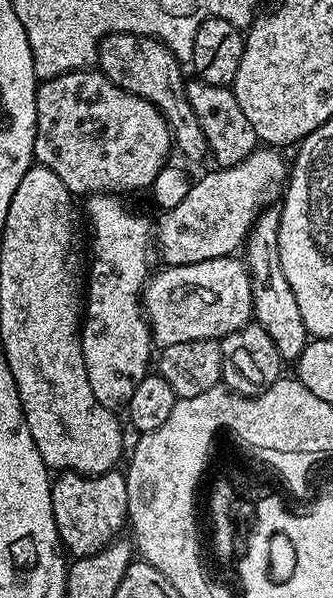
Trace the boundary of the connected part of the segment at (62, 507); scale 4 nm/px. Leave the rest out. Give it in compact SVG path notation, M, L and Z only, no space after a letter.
M113 470L101 476L80 476L77 472L57 475L52 480L52 505L61 545L76 558L98 554L126 528L128 491L124 472Z

